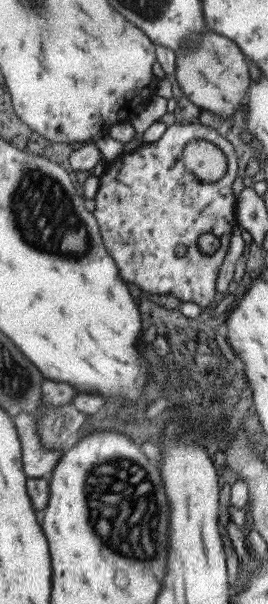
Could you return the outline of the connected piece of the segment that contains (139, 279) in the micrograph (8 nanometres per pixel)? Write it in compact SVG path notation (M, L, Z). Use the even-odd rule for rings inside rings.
M175 123L166 128L166 130L163 132L163 135L157 141L148 144L143 143L139 148L136 148L133 151L123 152L117 158L108 162L103 174L100 176L99 189L94 197L96 201L94 217L97 221L99 233L101 234L101 239L103 240L104 246L109 252L109 255L113 258L113 261L119 270L119 275L127 283L129 283L131 287L133 287L133 285L139 285L143 291L149 291L149 293L157 293L159 295L171 293L171 295L175 295L175 297L177 297L177 299L179 299L181 302L193 301L193 303L197 303L197 305L199 305L201 308L211 305L211 303L214 302L213 298L215 297L215 293L218 292L216 285L219 270L230 244L232 230L235 228L235 224L237 223L235 215L237 196L235 196L233 193L233 181L237 179L237 177L238 157L236 151L234 150L233 144L228 139L225 139L225 137L223 137L218 131L215 131L209 126L201 124L182 125ZM191 140L205 140L214 143L219 149L223 150L223 153L227 158L228 170L219 181L207 183L198 177L195 177L195 174L191 173L191 171L187 169L182 153L185 144L189 143ZM203 233L213 233L213 235L219 238L220 247L211 255L203 254L202 252L199 252L199 248L197 248L197 239L199 239L199 236L203 235Z

